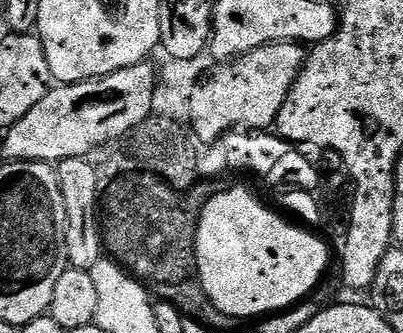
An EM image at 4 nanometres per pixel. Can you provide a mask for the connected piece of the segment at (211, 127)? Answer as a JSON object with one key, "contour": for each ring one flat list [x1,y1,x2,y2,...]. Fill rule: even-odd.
{"contour":[[272,42,269,46,246,52,241,58,230,58,214,65,197,80,197,86,186,103,186,118,188,122,192,121,193,132,202,141,212,144,229,131,260,132,275,127,278,112,294,80,300,75,305,57,305,47,299,42]]}

